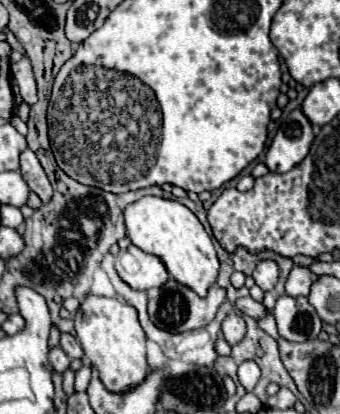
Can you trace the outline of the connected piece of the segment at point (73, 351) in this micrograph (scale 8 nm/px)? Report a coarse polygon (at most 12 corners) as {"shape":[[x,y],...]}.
{"shape":[[62,333],[60,347],[70,359],[82,359],[74,335]]}

